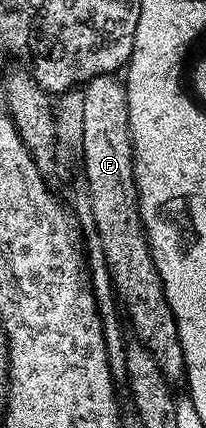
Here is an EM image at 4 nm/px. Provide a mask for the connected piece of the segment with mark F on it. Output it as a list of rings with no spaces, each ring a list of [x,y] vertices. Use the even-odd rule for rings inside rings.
[[[118,76],[94,77],[82,86],[83,94],[83,177],[97,234],[101,237],[104,258],[111,275],[111,284],[118,300],[123,300],[122,312],[131,320],[134,340],[153,354],[161,371],[172,383],[185,377],[181,339],[177,323],[157,275],[147,233],[139,214],[139,196],[135,186],[135,156],[129,135],[129,103],[127,86]]]

